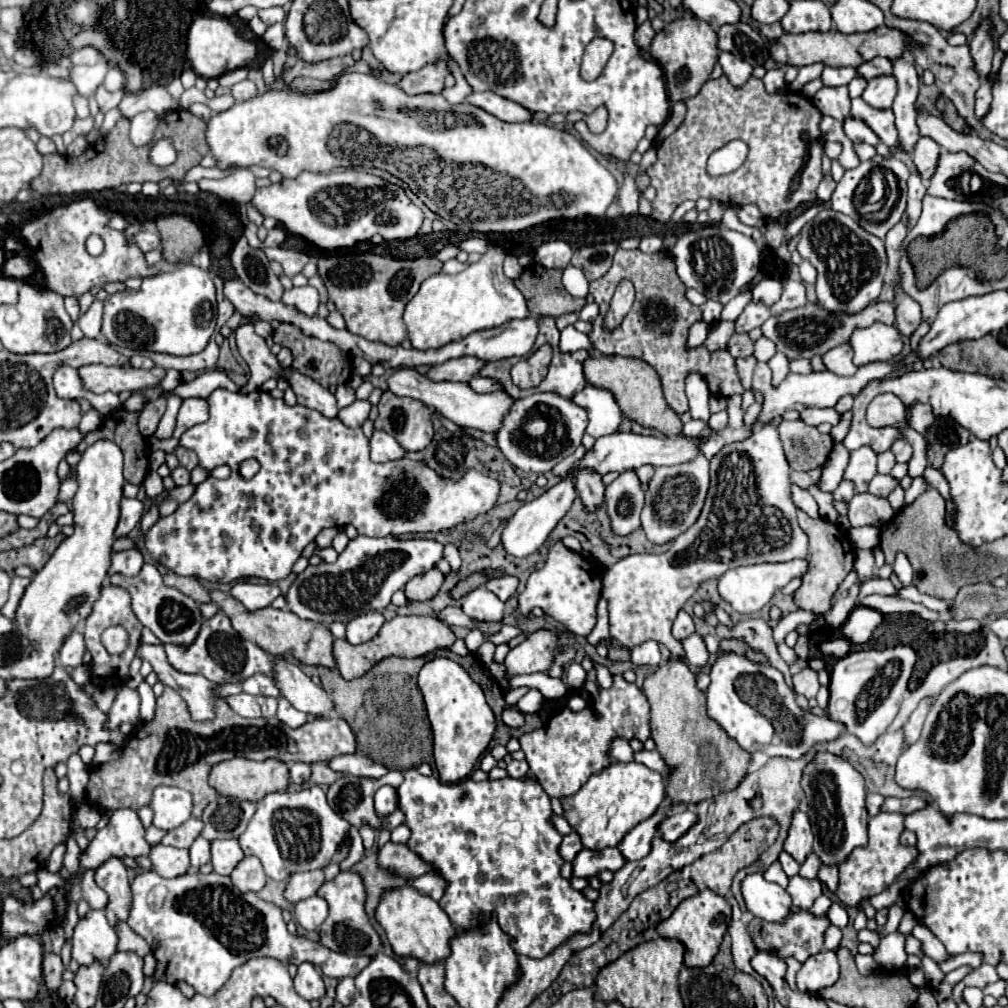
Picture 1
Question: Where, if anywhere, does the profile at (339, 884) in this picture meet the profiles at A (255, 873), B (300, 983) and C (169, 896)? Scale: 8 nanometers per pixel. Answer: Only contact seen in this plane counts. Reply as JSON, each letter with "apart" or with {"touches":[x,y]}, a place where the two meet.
{"A":"apart","B":"apart","C":{"touches":[343,952]}}

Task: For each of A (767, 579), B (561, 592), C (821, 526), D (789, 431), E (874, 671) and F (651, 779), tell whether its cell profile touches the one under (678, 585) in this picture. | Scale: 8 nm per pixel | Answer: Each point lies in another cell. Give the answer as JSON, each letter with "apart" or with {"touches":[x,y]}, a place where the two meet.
{"A":{"touches":[760,563]},"B":{"touches":[601,585]},"C":{"touches":[804,532]},"D":{"touches":[783,449]},"E":"apart","F":"apart"}

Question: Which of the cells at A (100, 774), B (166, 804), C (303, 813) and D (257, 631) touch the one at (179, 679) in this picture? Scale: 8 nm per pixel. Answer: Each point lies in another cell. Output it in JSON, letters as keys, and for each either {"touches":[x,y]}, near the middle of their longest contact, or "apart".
{"A":{"touches":[188,707]},"B":"apart","C":"apart","D":"apart"}

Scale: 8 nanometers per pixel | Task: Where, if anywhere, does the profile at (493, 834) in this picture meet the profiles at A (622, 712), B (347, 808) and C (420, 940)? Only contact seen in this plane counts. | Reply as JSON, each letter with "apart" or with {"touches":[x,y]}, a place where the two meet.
{"A":{"touches":[543,789]},"B":{"touches":[404,814]},"C":{"touches":[448,916]}}

